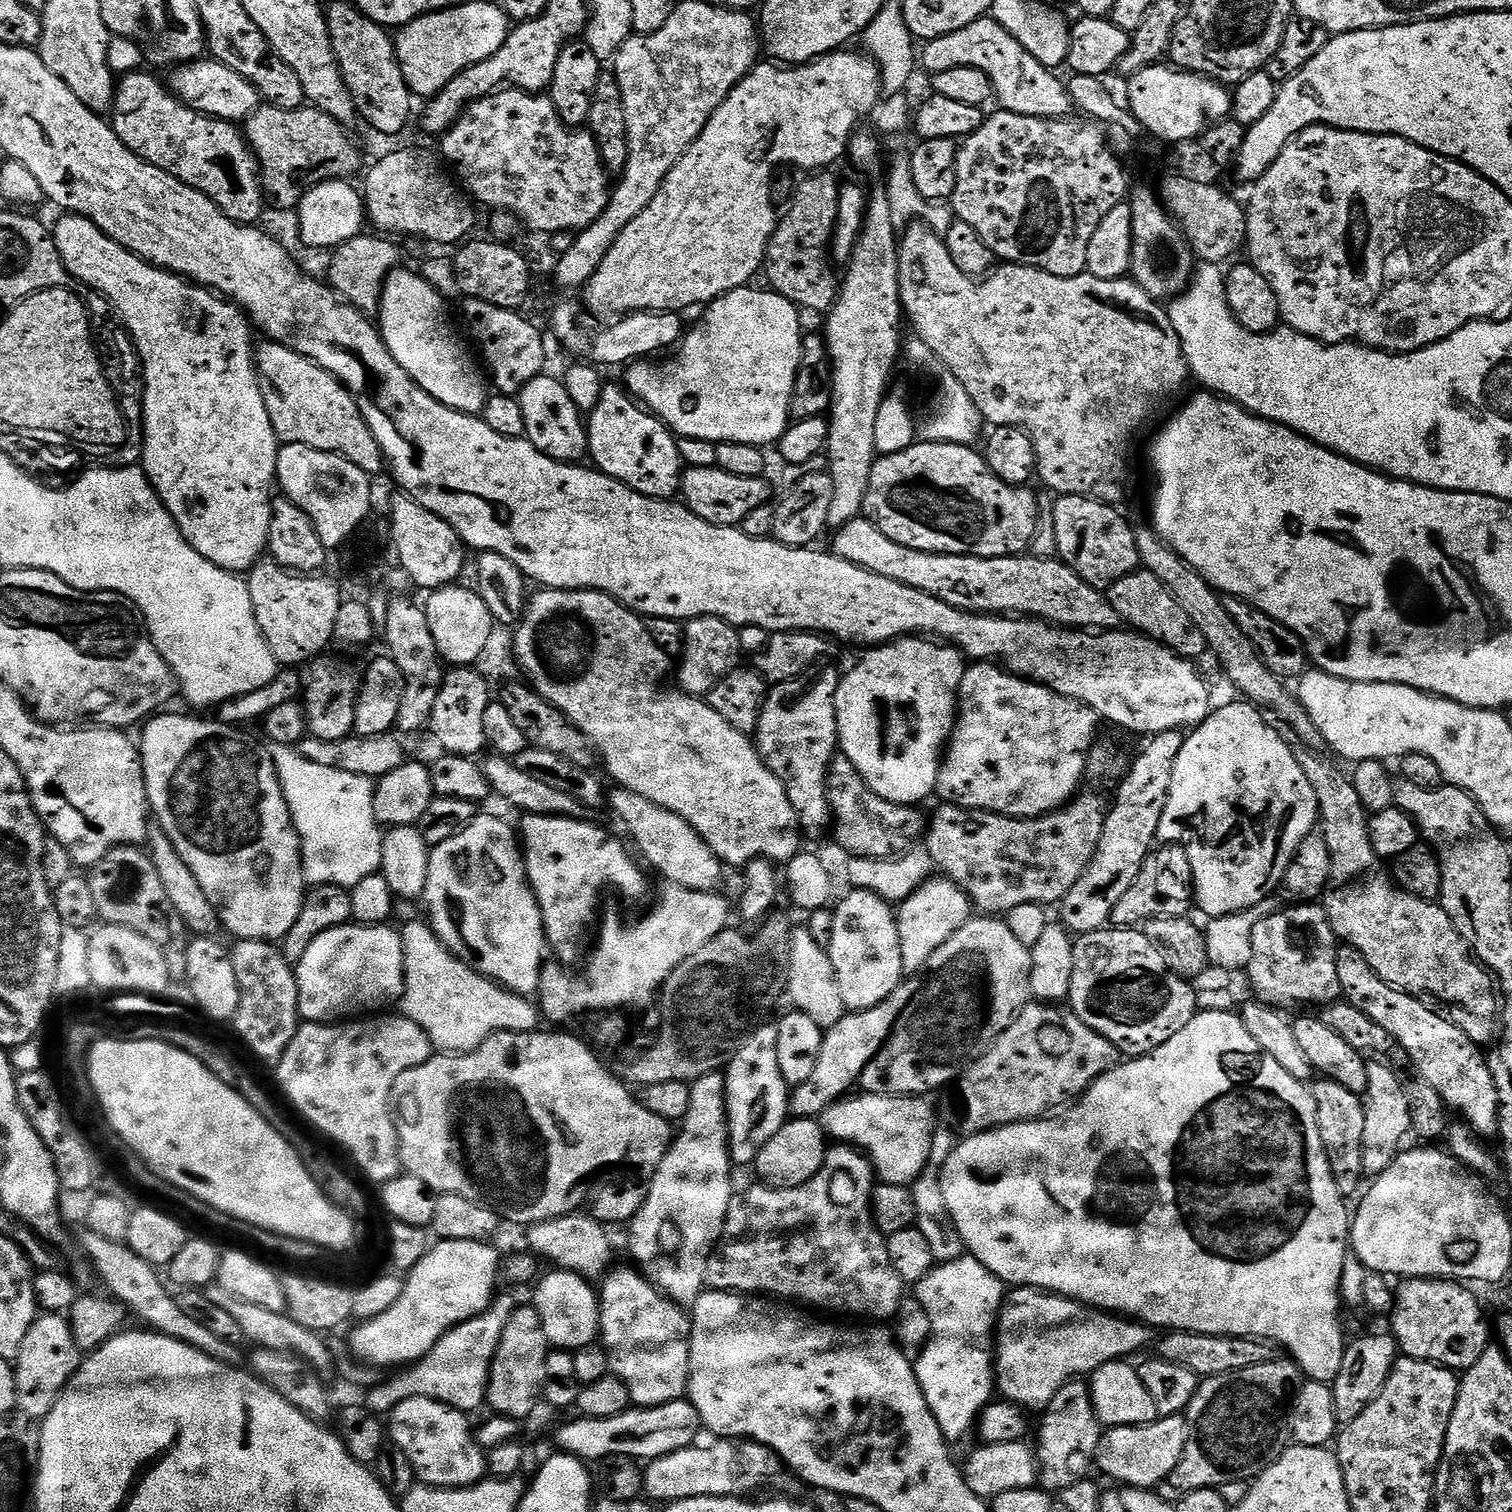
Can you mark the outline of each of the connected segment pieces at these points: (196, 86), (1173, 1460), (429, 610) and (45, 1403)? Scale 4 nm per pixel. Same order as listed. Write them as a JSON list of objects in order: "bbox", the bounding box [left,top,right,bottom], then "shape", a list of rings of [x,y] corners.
[{"bbox":[166,58,262,122],"shape":[[[211,58],[192,60],[189,64],[173,67],[171,72],[172,77],[167,77],[166,83],[172,95],[204,116],[215,116],[218,120],[229,122],[243,122],[262,103],[257,88],[246,82],[242,74],[234,74],[230,66],[222,66],[217,60]]]},{"bbox":[1094,1415,1188,1490],"shape":[[[1183,1415],[1160,1416],[1154,1422],[1142,1426],[1104,1428],[1094,1464],[1110,1479],[1117,1480],[1120,1486],[1152,1490],[1163,1484],[1178,1466],[1182,1450],[1186,1450],[1187,1437],[1188,1422]]]},{"bbox":[424,584,496,666],"shape":[[[462,584],[437,588],[427,596],[424,609],[441,659],[450,666],[472,666],[496,625],[484,600],[475,589],[464,588]]]},{"bbox":[14,1314,82,1421],"shape":[[[40,1314],[30,1326],[30,1334],[22,1341],[22,1350],[14,1361],[16,1378],[16,1408],[27,1416],[43,1421],[56,1405],[61,1392],[67,1388],[72,1376],[82,1363],[82,1353],[76,1345],[72,1327],[60,1314]]]}]

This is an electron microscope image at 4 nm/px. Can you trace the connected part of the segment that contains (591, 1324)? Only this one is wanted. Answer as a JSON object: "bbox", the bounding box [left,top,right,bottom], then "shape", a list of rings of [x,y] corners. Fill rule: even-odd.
{"bbox":[534,1270,600,1350],"shape":[[[548,1270],[539,1277],[536,1288],[536,1300],[534,1306],[542,1318],[542,1324],[546,1330],[546,1338],[549,1345],[556,1350],[575,1350],[585,1348],[588,1344],[597,1343],[600,1335],[600,1298],[595,1287],[587,1284],[585,1277],[578,1272],[566,1272],[563,1270]]]}

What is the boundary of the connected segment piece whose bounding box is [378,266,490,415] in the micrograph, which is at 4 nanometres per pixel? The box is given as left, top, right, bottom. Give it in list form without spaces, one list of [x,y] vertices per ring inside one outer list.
[[[404,266],[393,268],[392,273],[384,279],[384,291],[380,293],[380,337],[384,339],[384,345],[390,350],[394,362],[398,362],[398,366],[402,366],[402,370],[406,370],[406,374],[410,374],[410,378],[414,378],[414,382],[426,390],[426,394],[451,409],[468,415],[479,415],[490,395],[488,382],[473,353],[470,350],[468,352],[461,338],[448,325],[448,312],[444,309],[444,304],[445,297],[434,290],[434,286],[430,286],[430,282],[426,282],[419,271],[407,272]]]

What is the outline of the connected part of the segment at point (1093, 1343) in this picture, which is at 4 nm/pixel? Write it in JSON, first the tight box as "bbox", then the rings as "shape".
{"bbox":[996,1286,1153,1410],"shape":[[[1016,1286],[1005,1295],[1004,1307],[996,1318],[996,1388],[1009,1404],[1019,1404],[1025,1410],[1044,1410],[1069,1381],[1091,1377],[1106,1362],[1132,1358],[1128,1356],[1142,1351],[1148,1343],[1149,1347],[1153,1340],[1153,1329],[1147,1324],[1089,1308],[1069,1296]]]}

